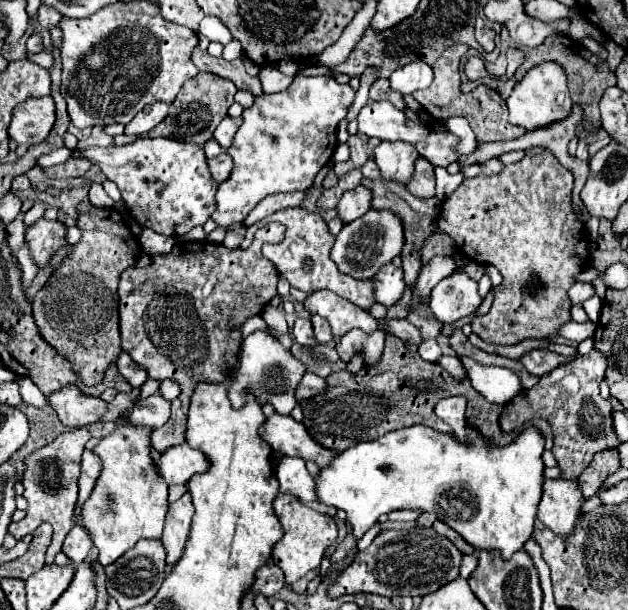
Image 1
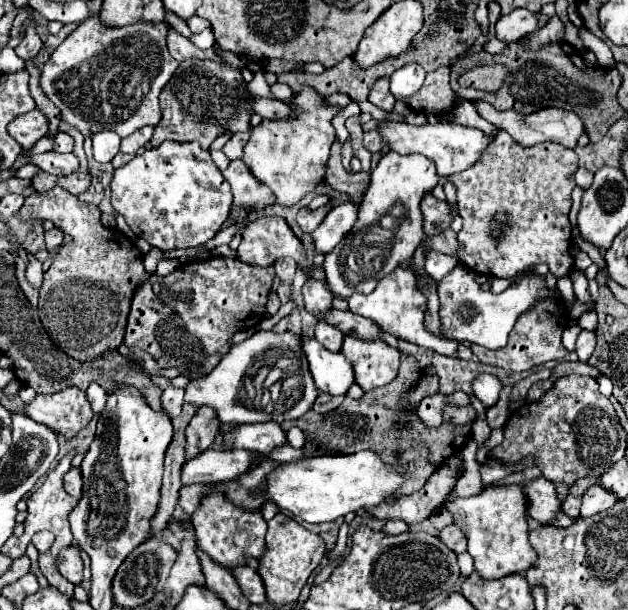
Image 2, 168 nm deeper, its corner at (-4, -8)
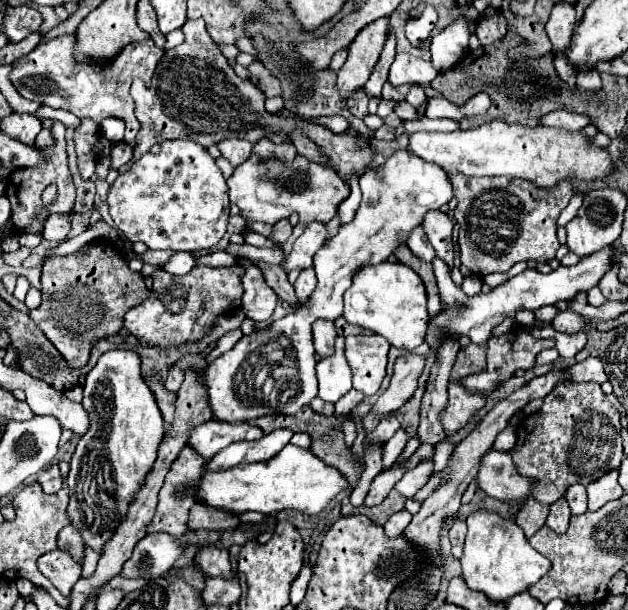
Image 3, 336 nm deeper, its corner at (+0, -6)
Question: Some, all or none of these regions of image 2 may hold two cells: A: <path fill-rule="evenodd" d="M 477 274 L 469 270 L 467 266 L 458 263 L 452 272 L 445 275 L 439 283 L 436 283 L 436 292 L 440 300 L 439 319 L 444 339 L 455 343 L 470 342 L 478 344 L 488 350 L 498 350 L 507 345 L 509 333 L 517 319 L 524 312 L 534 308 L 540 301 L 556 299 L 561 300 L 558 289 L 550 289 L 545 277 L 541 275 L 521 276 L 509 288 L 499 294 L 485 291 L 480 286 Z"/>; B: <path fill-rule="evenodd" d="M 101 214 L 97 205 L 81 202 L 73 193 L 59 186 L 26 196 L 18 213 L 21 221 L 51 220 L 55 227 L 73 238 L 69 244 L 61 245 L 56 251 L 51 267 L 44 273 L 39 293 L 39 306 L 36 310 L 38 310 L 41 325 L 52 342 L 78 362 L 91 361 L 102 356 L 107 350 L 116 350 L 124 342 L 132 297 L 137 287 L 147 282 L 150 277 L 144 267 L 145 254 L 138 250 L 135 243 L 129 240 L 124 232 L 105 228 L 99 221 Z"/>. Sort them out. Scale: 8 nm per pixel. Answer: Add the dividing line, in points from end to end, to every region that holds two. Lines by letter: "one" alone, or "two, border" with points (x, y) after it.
A: one
B: one

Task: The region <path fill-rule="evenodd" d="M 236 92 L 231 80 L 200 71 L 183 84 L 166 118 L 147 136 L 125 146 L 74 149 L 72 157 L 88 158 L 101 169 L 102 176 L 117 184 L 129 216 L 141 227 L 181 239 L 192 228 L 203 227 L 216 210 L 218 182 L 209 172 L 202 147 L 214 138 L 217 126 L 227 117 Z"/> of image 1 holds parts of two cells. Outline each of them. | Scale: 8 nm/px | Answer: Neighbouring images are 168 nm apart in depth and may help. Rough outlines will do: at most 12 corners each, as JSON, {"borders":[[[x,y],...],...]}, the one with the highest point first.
{"borders":[[[199,72],[148,137],[203,147],[238,88]],[[144,136],[74,149],[141,227],[203,227],[218,187],[203,148]]]}

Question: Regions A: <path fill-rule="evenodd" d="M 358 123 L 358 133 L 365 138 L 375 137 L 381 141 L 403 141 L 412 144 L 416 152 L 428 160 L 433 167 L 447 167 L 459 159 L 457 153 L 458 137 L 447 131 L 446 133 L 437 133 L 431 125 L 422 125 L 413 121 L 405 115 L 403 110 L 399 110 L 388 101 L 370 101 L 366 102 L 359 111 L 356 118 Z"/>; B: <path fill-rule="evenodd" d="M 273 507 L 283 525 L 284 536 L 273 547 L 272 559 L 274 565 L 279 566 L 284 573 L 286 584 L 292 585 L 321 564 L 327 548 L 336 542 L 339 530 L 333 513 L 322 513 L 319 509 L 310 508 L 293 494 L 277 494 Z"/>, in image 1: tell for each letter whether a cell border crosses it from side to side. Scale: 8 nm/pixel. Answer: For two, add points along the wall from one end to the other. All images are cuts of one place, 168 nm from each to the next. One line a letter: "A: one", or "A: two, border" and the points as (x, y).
A: one
B: one

